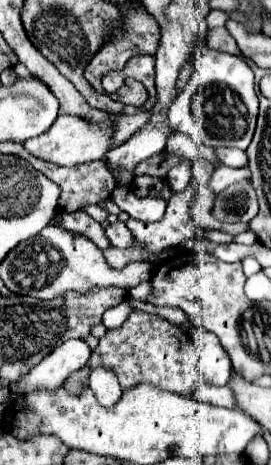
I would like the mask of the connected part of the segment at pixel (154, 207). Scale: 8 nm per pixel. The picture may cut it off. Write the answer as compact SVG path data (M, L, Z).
M118 186L112 194L112 200L118 204L118 208L122 212L126 212L130 218L140 220L144 224L160 220L166 210L164 202L160 202L156 198L136 198L132 194L132 188L126 188L126 186L122 186L122 188Z

